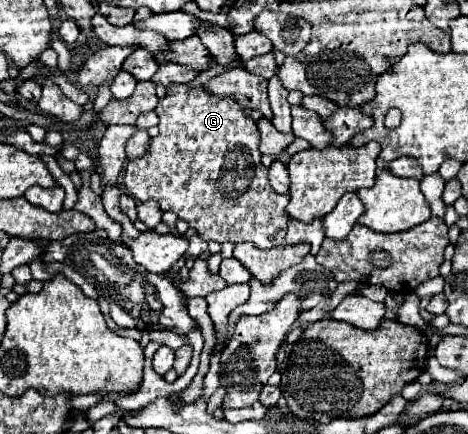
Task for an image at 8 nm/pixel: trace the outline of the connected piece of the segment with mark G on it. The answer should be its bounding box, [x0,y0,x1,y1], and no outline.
[124,85,290,249]

